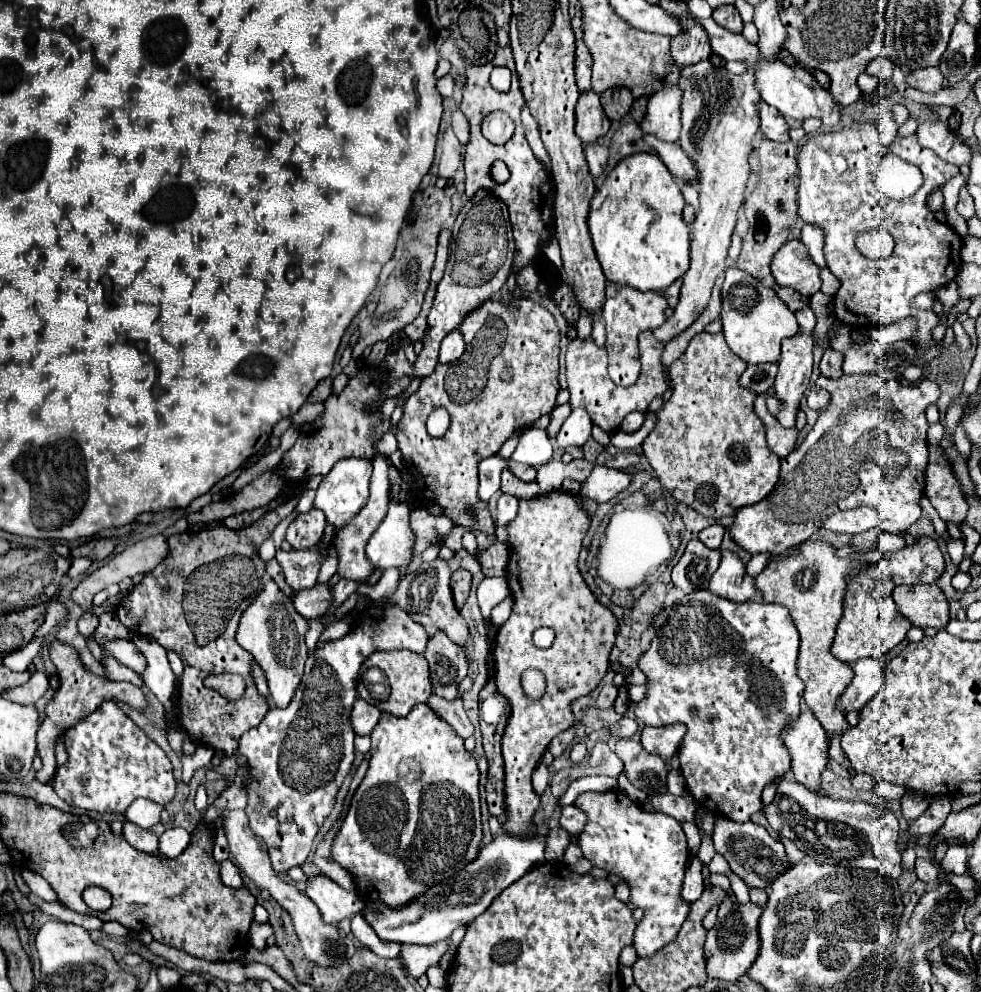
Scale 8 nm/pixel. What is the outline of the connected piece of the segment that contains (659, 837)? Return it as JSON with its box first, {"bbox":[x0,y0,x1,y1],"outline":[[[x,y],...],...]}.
{"bbox":[575,792,689,956],"outline":[[[585,792],[575,800],[583,808],[587,824],[577,838],[583,856],[597,868],[609,874],[623,876],[631,888],[631,904],[645,910],[643,930],[635,930],[633,946],[639,956],[651,956],[665,944],[675,940],[683,920],[689,914],[689,904],[679,898],[683,874],[687,866],[687,840],[681,824],[661,812],[649,814],[633,804],[623,792]]]}

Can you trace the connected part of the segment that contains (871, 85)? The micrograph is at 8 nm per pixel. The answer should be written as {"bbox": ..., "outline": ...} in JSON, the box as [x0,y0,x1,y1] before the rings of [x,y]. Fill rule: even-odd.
{"bbox":[859,72,879,94],"outline":[[[863,72],[859,76],[859,88],[861,88],[863,94],[873,94],[877,90],[877,86],[879,86],[879,80],[875,76],[871,76],[867,72]]]}

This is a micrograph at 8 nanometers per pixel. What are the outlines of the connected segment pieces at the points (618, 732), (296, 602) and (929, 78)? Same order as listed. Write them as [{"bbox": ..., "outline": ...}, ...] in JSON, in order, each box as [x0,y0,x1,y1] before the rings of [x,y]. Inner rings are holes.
[{"bbox":[609,717,638,738],"outline":[[[622,717],[621,720],[612,724],[609,728],[612,736],[625,738],[633,736],[638,729],[638,725],[635,720]]]},{"bbox":[293,584,331,620],"outline":[[[323,584],[323,586],[315,586],[315,588],[307,588],[307,590],[299,590],[293,594],[293,606],[295,610],[305,618],[305,620],[311,620],[311,618],[317,618],[321,616],[329,602],[331,602],[331,592],[329,592],[329,586]]]},{"bbox":[907,66,943,92],"outline":[[[937,66],[917,68],[907,74],[907,84],[923,92],[937,92],[941,88],[941,82],[943,82],[943,74],[939,72]]]}]

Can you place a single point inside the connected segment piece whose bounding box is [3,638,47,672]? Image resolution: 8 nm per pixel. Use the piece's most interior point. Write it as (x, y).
(20, 659)

